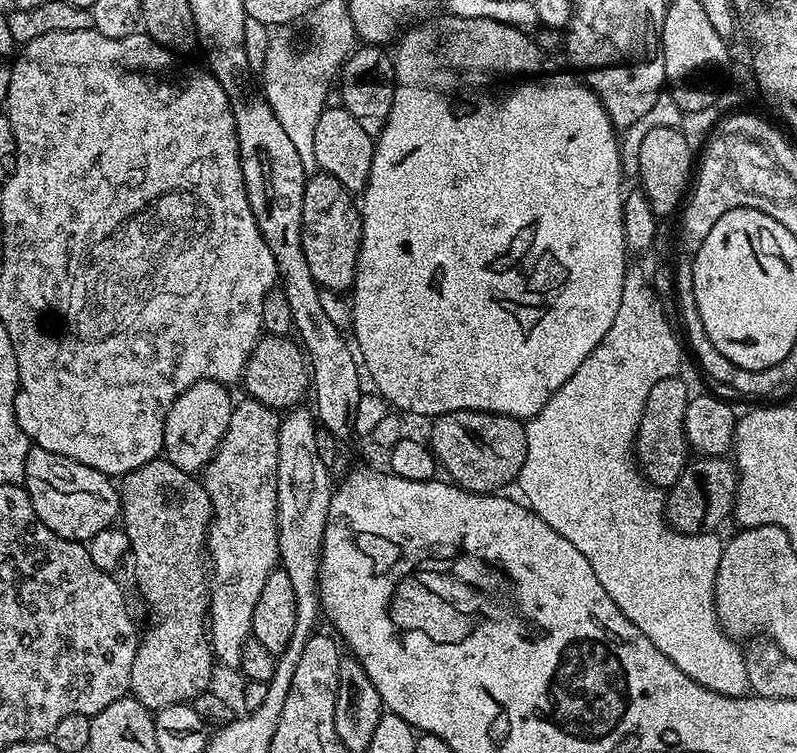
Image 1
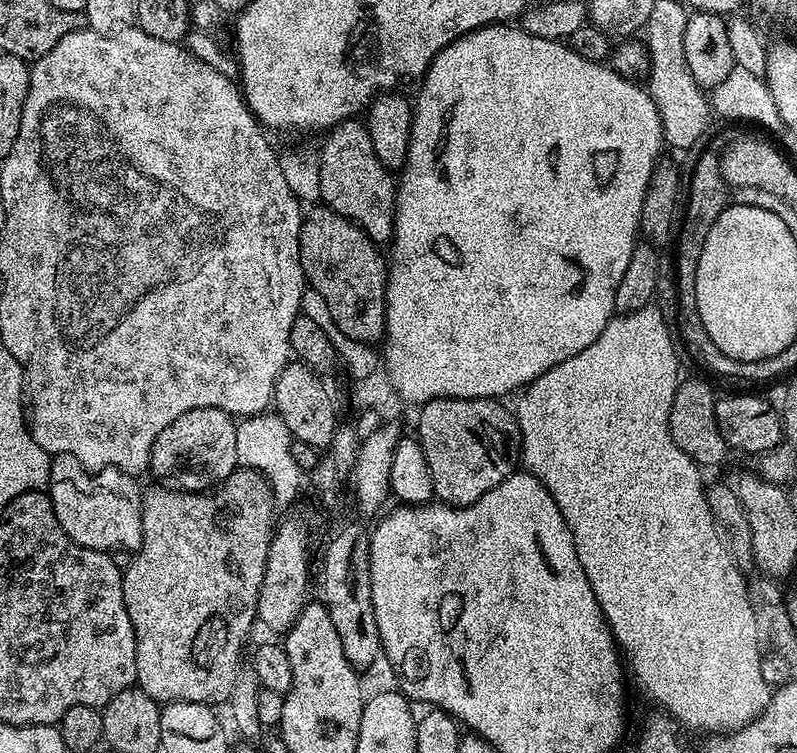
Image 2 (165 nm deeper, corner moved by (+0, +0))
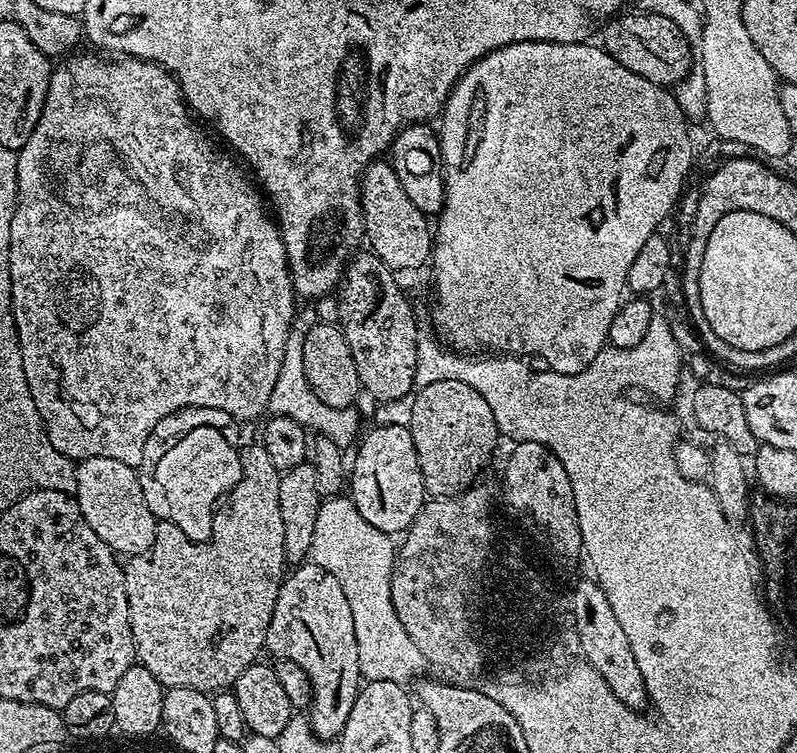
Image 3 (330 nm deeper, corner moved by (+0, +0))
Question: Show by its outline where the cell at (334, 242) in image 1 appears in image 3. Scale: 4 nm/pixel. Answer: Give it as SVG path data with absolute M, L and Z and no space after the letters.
M364 250L347 261L344 275L338 285L338 327L350 346L350 354L354 354L354 366L358 366L361 389L365 393L369 392L376 402L397 402L396 400L402 399L403 396L411 397L416 388L414 370L418 366L418 338L422 332L421 329L416 329L416 312L412 309L411 302L404 297L396 276L397 273L387 268L371 251Z

